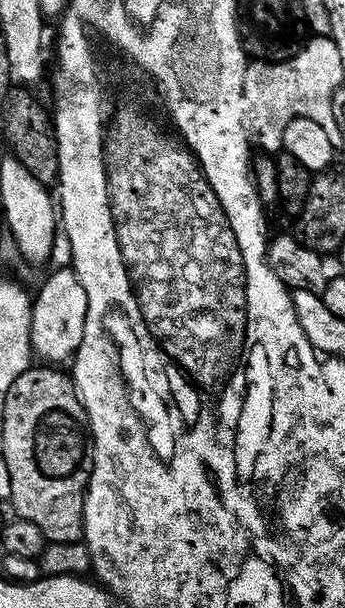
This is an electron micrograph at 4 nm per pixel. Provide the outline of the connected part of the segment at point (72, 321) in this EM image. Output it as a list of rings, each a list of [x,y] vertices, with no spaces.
[[[72,268],[55,271],[35,294],[32,304],[29,342],[34,355],[49,364],[61,364],[64,358],[65,361],[72,359],[83,340],[83,324],[87,320],[87,292],[83,292],[77,273]]]

